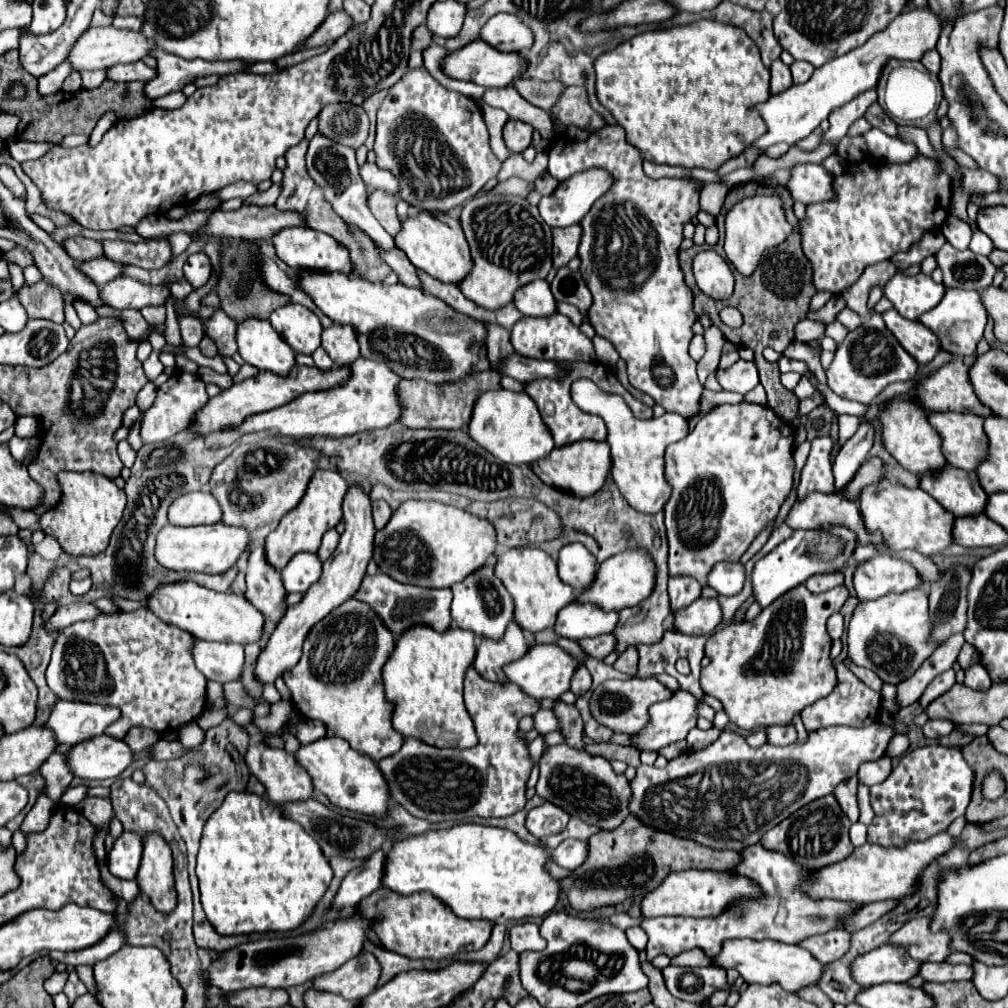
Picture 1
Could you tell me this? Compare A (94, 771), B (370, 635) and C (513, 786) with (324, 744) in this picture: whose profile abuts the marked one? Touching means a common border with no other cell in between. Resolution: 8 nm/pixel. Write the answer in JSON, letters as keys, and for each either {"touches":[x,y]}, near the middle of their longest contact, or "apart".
{"A":"apart","B":{"touches":[353,747]},"C":{"touches":[386,782]}}

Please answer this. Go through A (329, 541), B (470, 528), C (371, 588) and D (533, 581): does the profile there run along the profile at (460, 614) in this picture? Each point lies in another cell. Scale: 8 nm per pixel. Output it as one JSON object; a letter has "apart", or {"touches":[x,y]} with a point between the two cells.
{"A":"apart","B":{"touches":[468,574]},"C":{"touches":[450,604]},"D":{"touches":[506,591]}}

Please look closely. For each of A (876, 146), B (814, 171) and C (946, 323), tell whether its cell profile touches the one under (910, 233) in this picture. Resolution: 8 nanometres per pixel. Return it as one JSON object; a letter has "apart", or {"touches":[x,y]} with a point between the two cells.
{"A":{"touches":[894,162]},"B":{"touches":[827,199]},"C":"apart"}

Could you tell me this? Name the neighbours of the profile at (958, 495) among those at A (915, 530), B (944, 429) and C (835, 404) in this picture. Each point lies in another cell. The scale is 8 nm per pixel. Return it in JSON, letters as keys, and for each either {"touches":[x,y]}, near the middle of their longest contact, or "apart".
{"A":{"touches":[938,502]},"B":{"touches":[961,469]},"C":"apart"}

